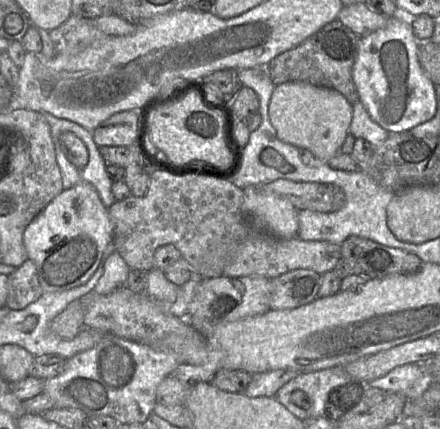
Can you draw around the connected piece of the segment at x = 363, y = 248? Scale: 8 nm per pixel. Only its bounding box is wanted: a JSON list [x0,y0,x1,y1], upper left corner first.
[333,236,423,279]

